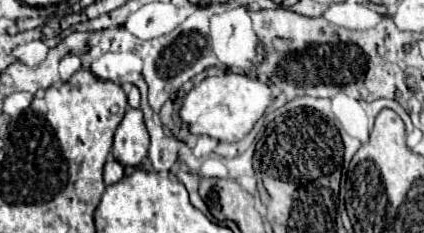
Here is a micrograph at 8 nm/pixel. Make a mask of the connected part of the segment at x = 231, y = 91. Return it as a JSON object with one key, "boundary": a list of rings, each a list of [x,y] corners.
{"boundary":[[[227,72],[223,76],[209,76],[201,80],[185,98],[181,108],[181,118],[187,122],[189,132],[209,134],[211,138],[237,142],[249,134],[253,124],[265,114],[267,106],[273,102],[273,94],[267,84],[245,74]]]}

